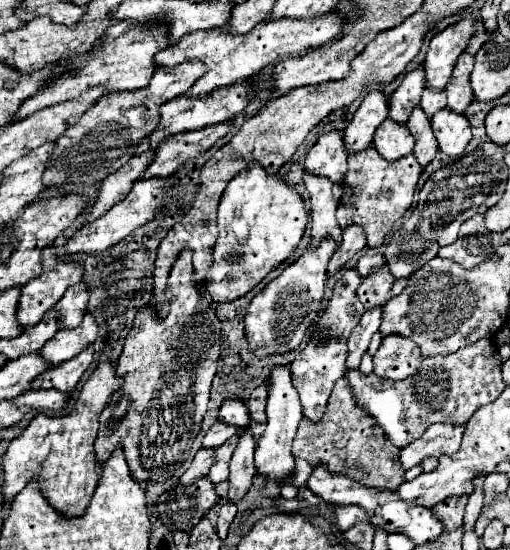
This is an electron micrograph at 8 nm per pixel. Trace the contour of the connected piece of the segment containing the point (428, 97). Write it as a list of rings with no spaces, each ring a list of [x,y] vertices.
[[[424,88],[424,94],[422,94],[422,102],[420,102],[422,110],[426,112],[428,118],[432,118],[432,114],[440,108],[446,106],[446,92],[438,92],[438,90],[430,90],[430,88]]]

